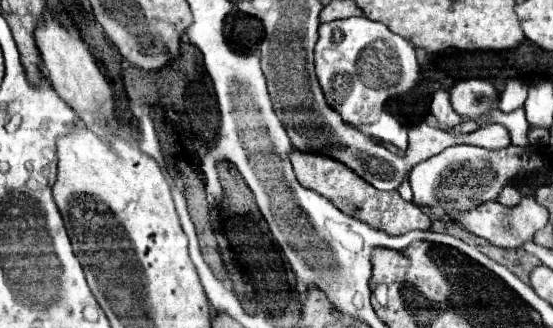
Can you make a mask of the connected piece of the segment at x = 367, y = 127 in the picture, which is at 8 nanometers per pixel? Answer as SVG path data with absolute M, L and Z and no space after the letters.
M366 16L334 20L320 24L320 38L314 48L314 60L316 60L316 76L326 96L326 102L342 116L346 124L358 128L366 136L380 138L382 142L396 144L400 150L406 150L406 138L408 138L406 128L396 120L388 120L384 104L392 96L410 92L420 80L420 64L416 60L416 50L408 40L390 32L388 26L384 26L382 22L372 22Z

